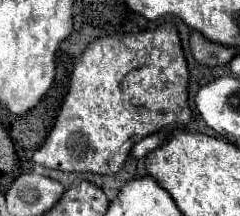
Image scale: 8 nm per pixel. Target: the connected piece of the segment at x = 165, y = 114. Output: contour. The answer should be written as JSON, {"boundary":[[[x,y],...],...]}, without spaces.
{"boundary":[[[171,22],[161,24],[157,30],[149,32],[97,38],[75,60],[63,106],[45,144],[33,152],[33,162],[63,172],[117,174],[123,168],[131,148],[139,140],[165,128],[185,126],[193,120],[193,112],[187,102],[187,84],[187,62],[181,50],[179,34]]]}

